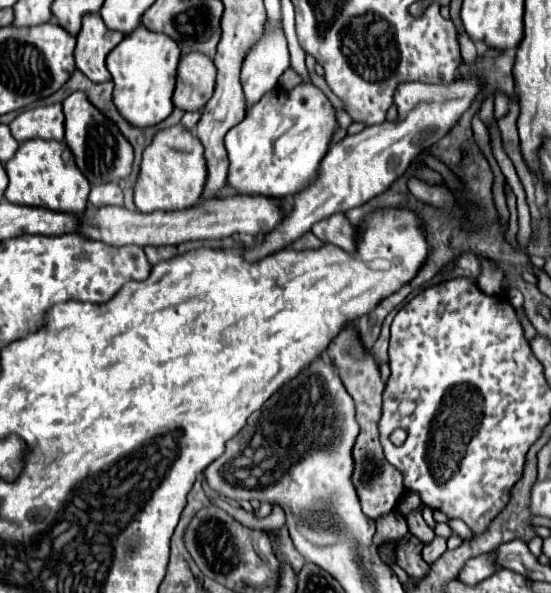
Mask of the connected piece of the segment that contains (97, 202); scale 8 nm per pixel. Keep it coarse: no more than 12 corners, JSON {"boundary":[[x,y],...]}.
{"boundary":[[113,182],[91,188],[95,208],[123,206],[123,192]]}

